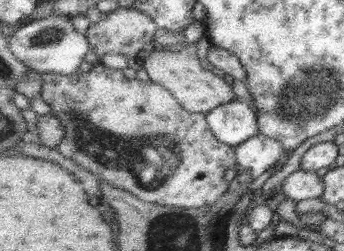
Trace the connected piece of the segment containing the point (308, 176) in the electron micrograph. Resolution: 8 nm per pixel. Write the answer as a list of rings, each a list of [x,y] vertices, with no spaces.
[[[297,170],[282,182],[282,197],[293,201],[320,198],[325,191],[324,179],[314,171]]]

